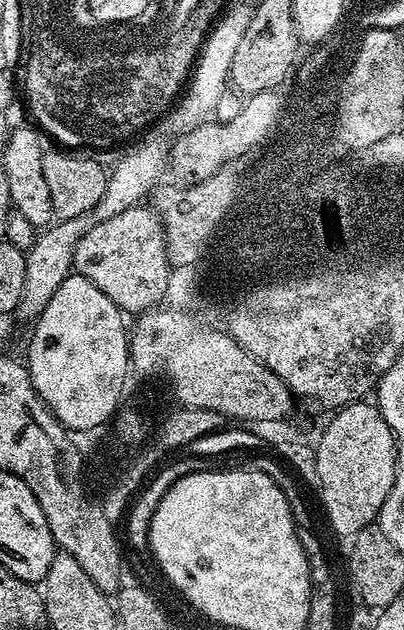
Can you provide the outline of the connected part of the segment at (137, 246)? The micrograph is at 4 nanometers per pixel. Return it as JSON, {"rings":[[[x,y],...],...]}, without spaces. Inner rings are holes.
{"rings":[[[136,206],[123,210],[121,214],[116,214],[113,218],[108,218],[107,221],[99,222],[88,234],[86,234],[75,246],[73,267],[76,275],[86,276],[91,282],[95,282],[95,286],[99,286],[99,290],[103,290],[103,294],[107,294],[107,298],[111,298],[111,302],[115,302],[117,307],[121,309],[122,313],[129,313],[131,309],[136,309],[138,313],[148,312],[150,308],[156,308],[166,299],[168,270],[171,267],[169,262],[169,248],[167,247],[167,229],[161,225],[161,217],[153,211],[152,207]]]}

